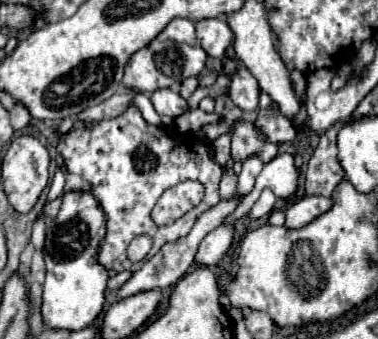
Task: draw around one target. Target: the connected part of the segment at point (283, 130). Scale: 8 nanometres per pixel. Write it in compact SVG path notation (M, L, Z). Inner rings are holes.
M261 91L259 97L259 112L255 124L265 132L265 136L269 138L269 142L279 144L279 142L293 140L297 136L297 130L293 128L293 124L285 116L273 112L271 105L272 100L270 97Z

